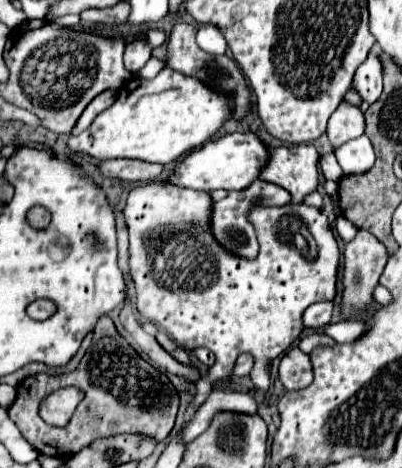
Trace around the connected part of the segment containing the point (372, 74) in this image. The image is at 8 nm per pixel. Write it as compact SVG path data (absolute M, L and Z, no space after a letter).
M370 53L368 61L364 61L354 75L354 81L350 85L354 91L358 91L358 95L362 97L362 101L366 103L376 103L380 93L382 93L382 67L378 61L378 55Z

